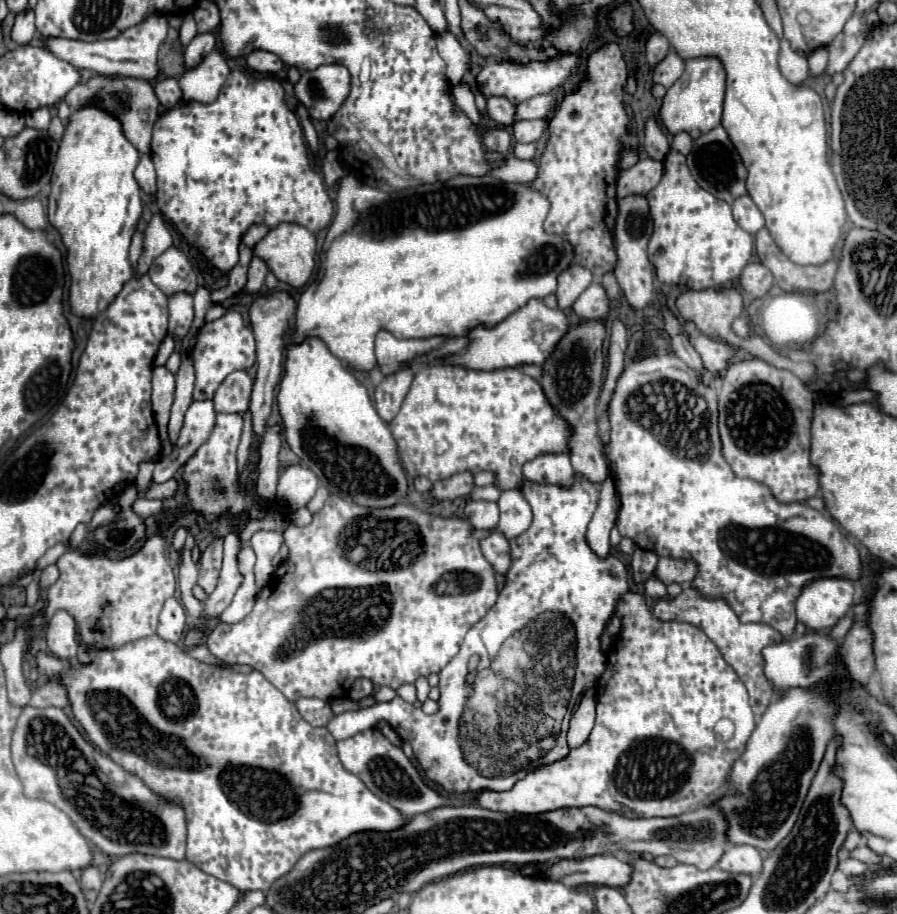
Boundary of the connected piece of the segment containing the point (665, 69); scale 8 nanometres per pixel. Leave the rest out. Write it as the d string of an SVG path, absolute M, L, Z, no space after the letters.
M670 49L668 57L664 57L664 61L660 61L654 67L654 83L660 83L668 89L682 75L682 71L684 71L684 59L674 49Z

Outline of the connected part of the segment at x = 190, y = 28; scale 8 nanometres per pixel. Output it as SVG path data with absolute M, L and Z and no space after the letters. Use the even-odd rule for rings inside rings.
M186 15L184 23L180 27L180 41L182 41L182 45L188 45L194 39L194 35L196 35L196 23L194 23L192 15Z

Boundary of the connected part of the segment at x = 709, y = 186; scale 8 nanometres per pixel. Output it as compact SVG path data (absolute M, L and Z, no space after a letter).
M716 127L694 141L692 151L688 155L688 169L702 189L706 189L722 201L732 203L736 197L746 195L746 167L740 155L736 153L732 141L728 139L728 133L722 127Z

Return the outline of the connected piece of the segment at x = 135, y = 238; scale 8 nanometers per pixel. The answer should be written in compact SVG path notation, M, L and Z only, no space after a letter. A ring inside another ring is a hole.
M136 229L134 235L132 235L132 243L130 243L130 263L132 263L132 267L136 267L136 261L142 253L142 245L144 245L144 233L140 229Z

